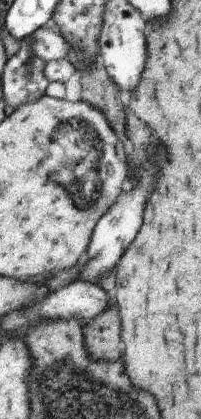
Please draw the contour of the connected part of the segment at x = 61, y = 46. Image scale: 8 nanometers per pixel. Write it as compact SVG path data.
M42 26L33 31L28 37L28 41L30 41L32 53L38 55L45 62L64 59L72 49L57 28L49 26Z

